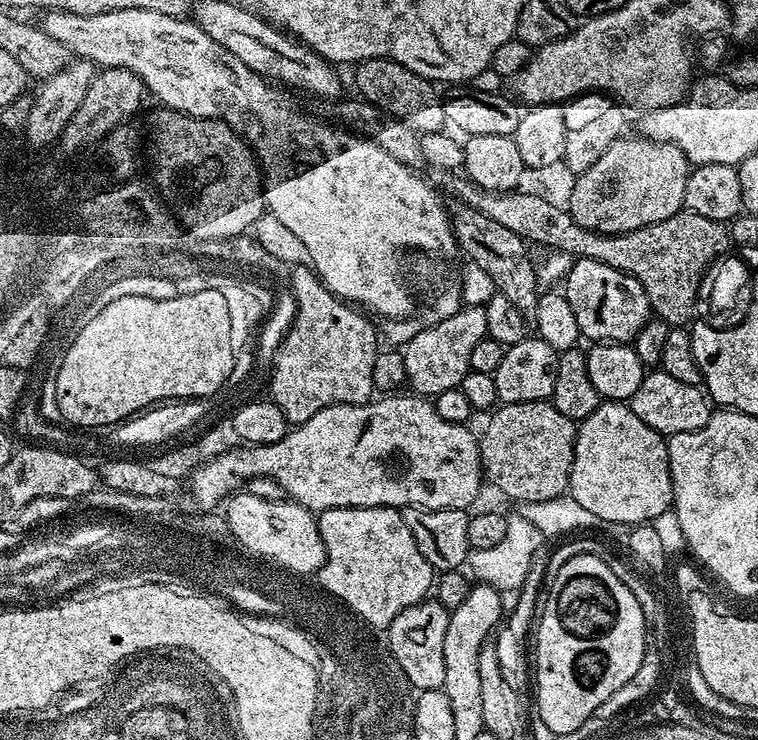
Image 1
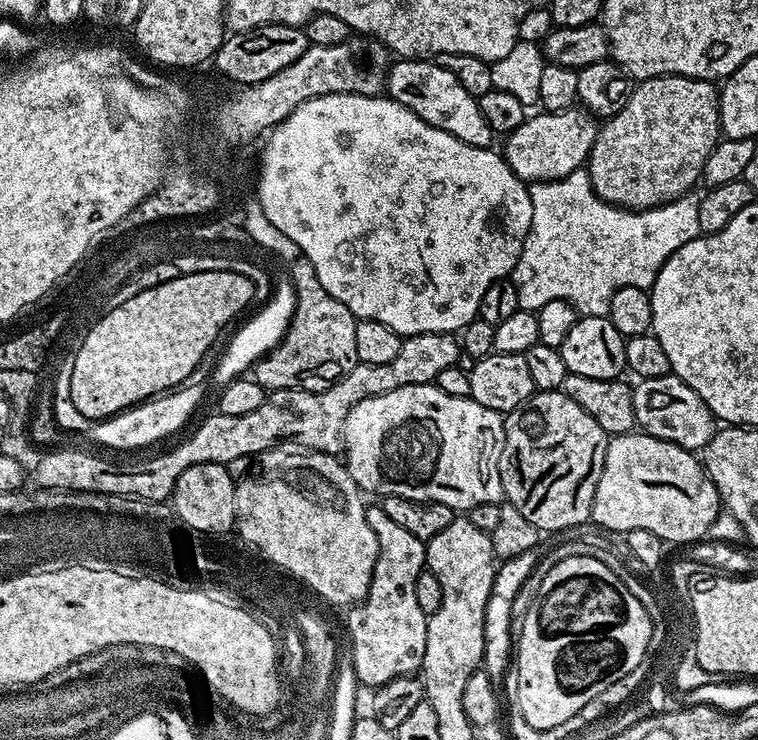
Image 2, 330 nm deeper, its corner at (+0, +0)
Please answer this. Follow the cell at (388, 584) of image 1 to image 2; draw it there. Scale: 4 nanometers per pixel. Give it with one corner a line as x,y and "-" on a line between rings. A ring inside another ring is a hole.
382,506
369,507
366,522
370,522
374,538
378,538
378,558
368,593
348,616
348,636
352,639
350,649
356,677
361,685
369,684
369,689
375,690
399,676
411,676
421,671
429,617
422,606
418,606
414,588
418,576
426,571
426,544
402,526
397,526

